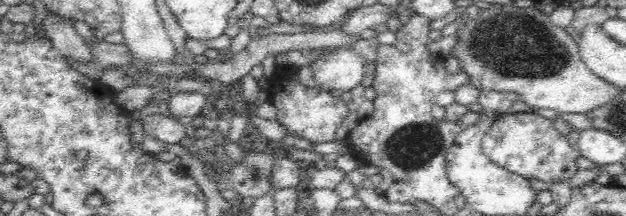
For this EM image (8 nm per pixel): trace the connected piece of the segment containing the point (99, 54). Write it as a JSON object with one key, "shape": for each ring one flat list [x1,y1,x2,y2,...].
{"shape":[[105,40,86,42,91,50,89,62,72,63,71,69,78,70,81,74,93,80,93,77,100,77,106,68,111,66,126,65,130,63,129,52,125,44,113,44]]}

